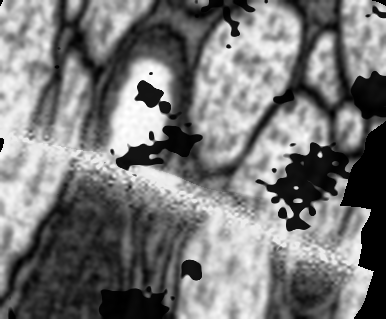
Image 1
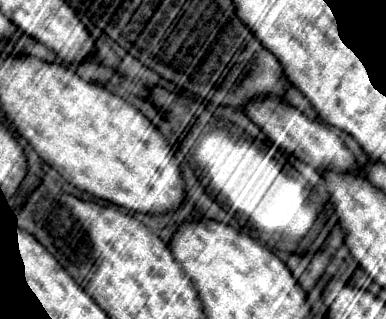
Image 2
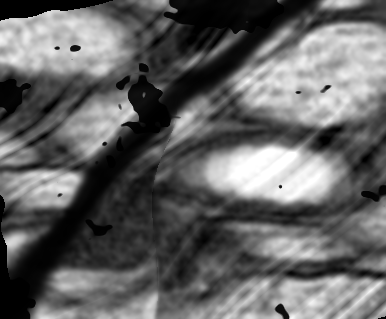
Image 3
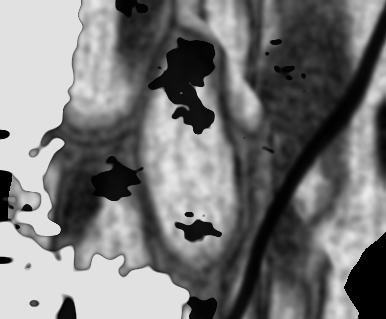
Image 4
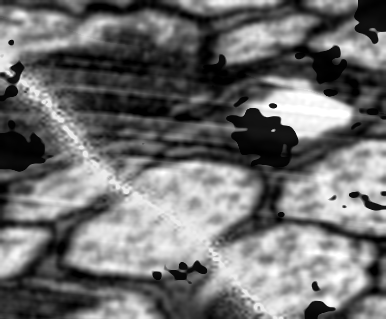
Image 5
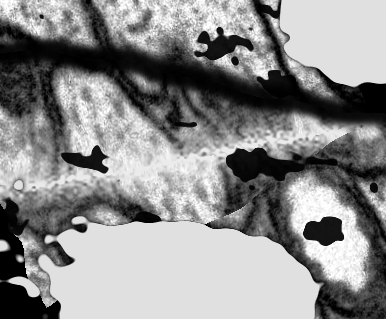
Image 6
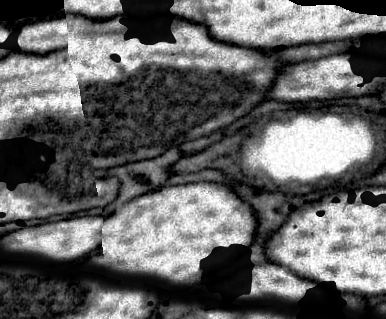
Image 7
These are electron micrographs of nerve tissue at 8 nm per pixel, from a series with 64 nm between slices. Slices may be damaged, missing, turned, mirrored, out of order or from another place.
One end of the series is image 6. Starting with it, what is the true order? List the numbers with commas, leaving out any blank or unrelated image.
6, 7, 4, 5, 3, 2, 1

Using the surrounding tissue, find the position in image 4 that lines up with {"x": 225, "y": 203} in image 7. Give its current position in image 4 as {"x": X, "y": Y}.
{"x": 219, "y": 253}

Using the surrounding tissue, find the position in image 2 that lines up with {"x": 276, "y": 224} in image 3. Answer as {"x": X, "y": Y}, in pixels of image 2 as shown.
{"x": 300, "y": 159}

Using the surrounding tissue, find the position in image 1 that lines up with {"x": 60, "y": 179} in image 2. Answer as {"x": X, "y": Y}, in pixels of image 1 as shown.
{"x": 275, "y": 292}

